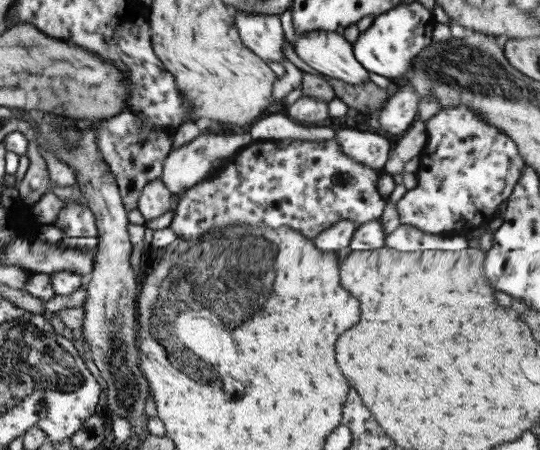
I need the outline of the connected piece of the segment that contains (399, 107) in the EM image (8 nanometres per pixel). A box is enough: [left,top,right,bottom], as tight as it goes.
[377,85,419,134]

